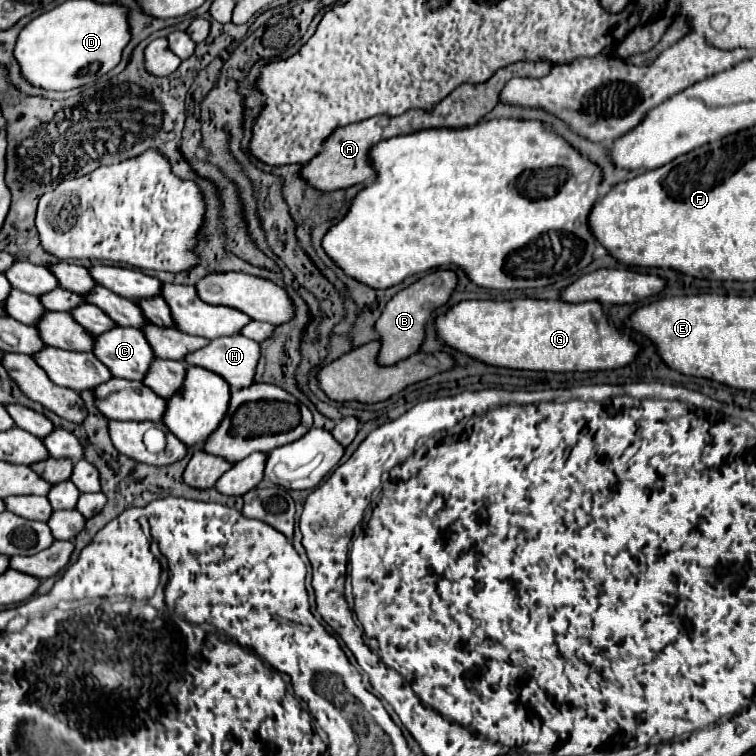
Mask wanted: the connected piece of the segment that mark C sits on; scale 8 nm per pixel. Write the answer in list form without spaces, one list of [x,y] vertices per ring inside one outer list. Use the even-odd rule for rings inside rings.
[[[116,326],[96,336],[94,354],[116,378],[138,382],[146,376],[146,370],[150,370],[150,362],[154,362],[154,352],[138,328]]]

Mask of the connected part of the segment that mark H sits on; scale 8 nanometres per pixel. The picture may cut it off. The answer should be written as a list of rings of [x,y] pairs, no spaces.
[[[246,336],[214,338],[206,348],[186,356],[192,366],[202,366],[220,374],[232,390],[242,390],[254,384],[256,368],[260,362],[260,344]]]

